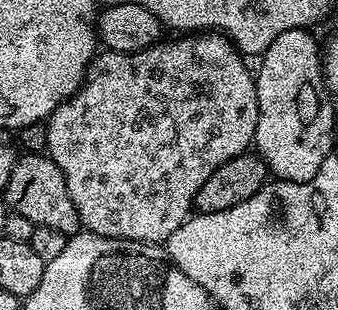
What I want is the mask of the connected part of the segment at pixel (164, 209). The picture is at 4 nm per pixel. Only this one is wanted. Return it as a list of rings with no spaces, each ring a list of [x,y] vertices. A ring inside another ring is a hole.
[[[203,31],[198,35],[176,37],[179,37],[176,41],[164,40],[140,53],[100,52],[87,68],[87,77],[83,81],[83,86],[69,100],[61,103],[61,107],[57,107],[57,111],[53,111],[45,122],[47,127],[46,156],[53,158],[57,167],[61,167],[65,175],[65,183],[69,187],[69,195],[73,195],[73,203],[77,207],[80,226],[86,232],[126,241],[165,243],[173,235],[173,231],[177,231],[177,227],[181,227],[184,221],[192,216],[195,196],[197,191],[201,191],[205,179],[209,179],[209,175],[217,171],[221,163],[246,153],[252,148],[259,118],[259,104],[257,103],[255,73],[247,70],[247,65],[243,62],[246,61],[244,54],[236,49],[230,37],[224,37],[222,33]]]

